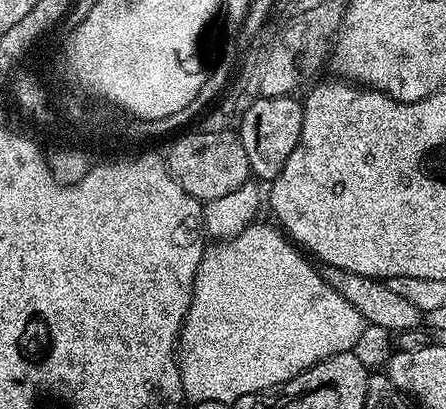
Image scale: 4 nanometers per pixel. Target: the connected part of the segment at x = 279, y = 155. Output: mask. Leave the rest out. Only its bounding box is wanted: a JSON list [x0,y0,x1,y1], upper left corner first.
[238,95,304,182]

